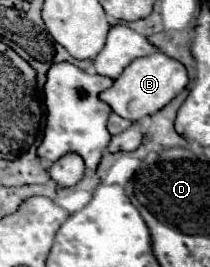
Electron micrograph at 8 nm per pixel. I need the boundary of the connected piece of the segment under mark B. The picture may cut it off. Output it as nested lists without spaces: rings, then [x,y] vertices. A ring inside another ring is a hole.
[[[157,51],[147,57],[139,57],[127,65],[127,69],[115,79],[113,87],[103,91],[99,97],[105,101],[117,115],[129,119],[129,121],[139,121],[147,115],[157,113],[163,109],[177,93],[181,93],[189,83],[187,69],[181,61]]]

